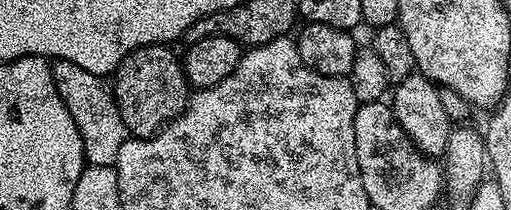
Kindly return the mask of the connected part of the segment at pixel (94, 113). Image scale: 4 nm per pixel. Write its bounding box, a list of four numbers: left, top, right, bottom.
[52,60,127,167]

